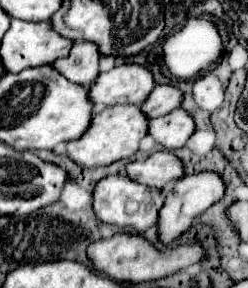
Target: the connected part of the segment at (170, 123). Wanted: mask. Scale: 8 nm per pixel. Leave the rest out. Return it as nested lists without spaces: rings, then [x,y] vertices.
[[[182,108],[148,122],[148,134],[166,150],[182,148],[194,134],[194,120]]]

